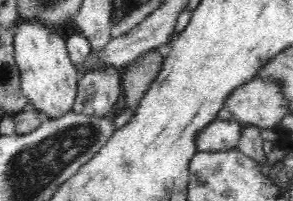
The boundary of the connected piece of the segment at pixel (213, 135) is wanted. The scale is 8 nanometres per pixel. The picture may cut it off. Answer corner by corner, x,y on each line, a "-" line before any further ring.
233,117
227,121
212,121
200,132
196,145
200,152
219,152
236,149
242,137
242,125

